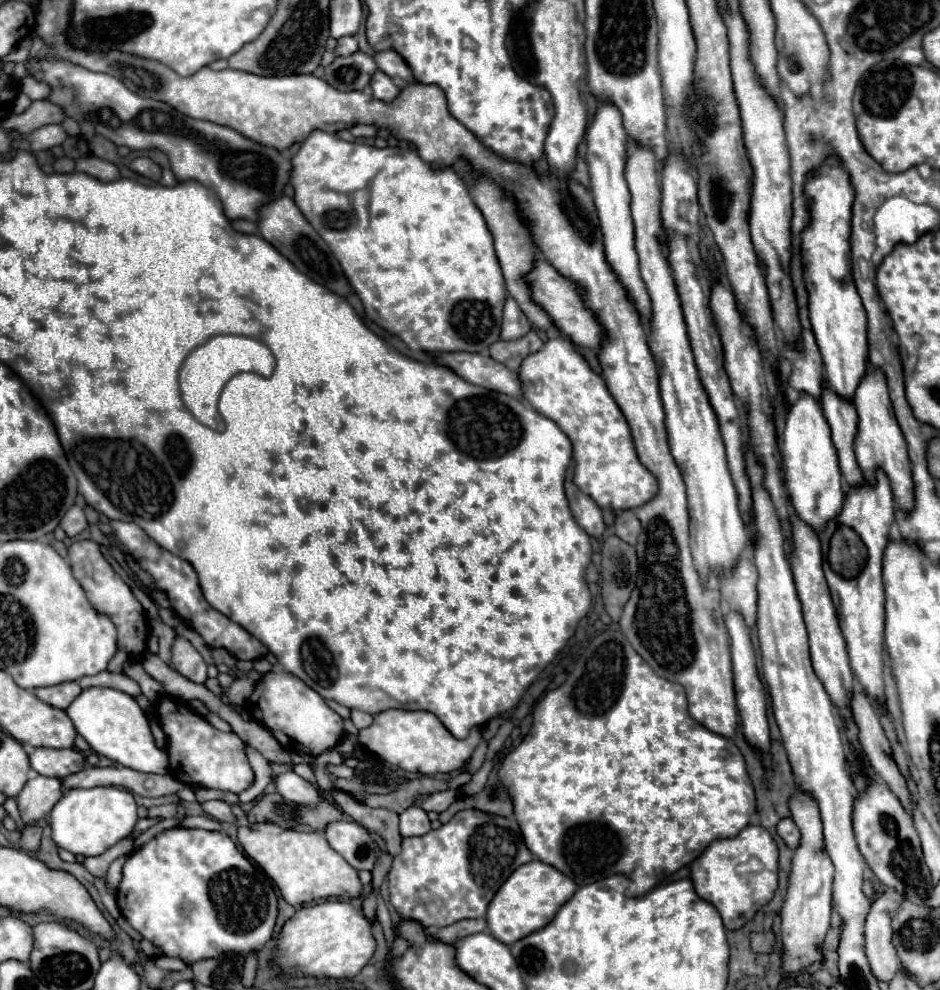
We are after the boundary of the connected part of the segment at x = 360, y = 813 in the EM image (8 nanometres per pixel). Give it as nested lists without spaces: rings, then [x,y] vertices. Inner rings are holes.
[[[340,789],[332,791],[332,799],[344,815],[354,819],[358,825],[366,827],[368,831],[378,833],[386,843],[388,855],[396,857],[400,853],[402,835],[398,833],[398,815],[394,811],[390,811],[390,809],[372,809],[368,805],[362,805],[352,795],[348,795],[346,791],[340,791]]]

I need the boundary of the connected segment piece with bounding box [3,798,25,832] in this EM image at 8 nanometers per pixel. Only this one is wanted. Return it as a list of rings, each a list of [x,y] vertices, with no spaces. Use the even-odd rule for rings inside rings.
[[[9,798],[5,801],[3,804],[4,809],[6,812],[14,819],[16,820],[17,829],[22,832],[25,828],[25,825],[22,823],[20,812],[18,810],[18,806],[16,803],[16,800],[13,798]]]

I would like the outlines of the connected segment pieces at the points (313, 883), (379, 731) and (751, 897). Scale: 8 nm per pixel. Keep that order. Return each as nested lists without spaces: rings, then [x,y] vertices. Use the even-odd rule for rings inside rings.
[[[266,821],[238,827],[238,841],[244,847],[246,855],[252,857],[278,885],[282,897],[290,905],[302,905],[326,897],[354,899],[362,891],[358,871],[328,847],[328,841],[320,831],[304,833],[294,829],[282,829]]]
[[[388,709],[374,717],[374,723],[358,733],[360,745],[382,757],[394,767],[400,767],[408,773],[436,775],[436,773],[452,773],[470,759],[472,751],[480,743],[480,729],[472,729],[466,739],[456,739],[436,715],[428,711],[402,711]]]
[[[748,825],[732,839],[718,839],[690,865],[690,879],[696,893],[712,903],[728,931],[742,929],[762,907],[770,903],[778,887],[772,869],[778,867],[778,845],[762,825]]]

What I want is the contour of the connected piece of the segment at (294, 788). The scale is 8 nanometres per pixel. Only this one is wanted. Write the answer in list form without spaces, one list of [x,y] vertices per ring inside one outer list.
[[[288,771],[288,773],[282,773],[276,777],[276,791],[284,799],[298,803],[298,805],[306,805],[306,807],[318,807],[320,805],[318,787],[314,787],[306,779],[298,777],[294,771]]]

